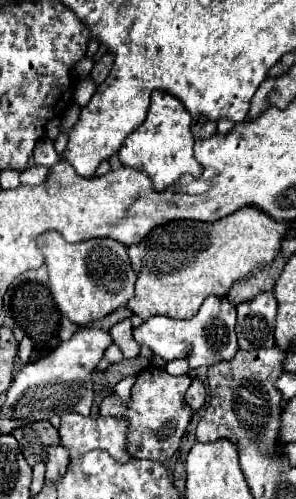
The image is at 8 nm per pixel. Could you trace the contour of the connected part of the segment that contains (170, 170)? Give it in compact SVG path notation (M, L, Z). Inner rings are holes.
M155 90L151 94L151 106L145 122L125 138L119 158L123 166L131 166L135 170L147 172L155 184L155 190L163 190L175 184L183 174L191 174L199 178L203 174L203 166L193 156L193 134L191 134L191 114L185 110L181 100L175 96Z

